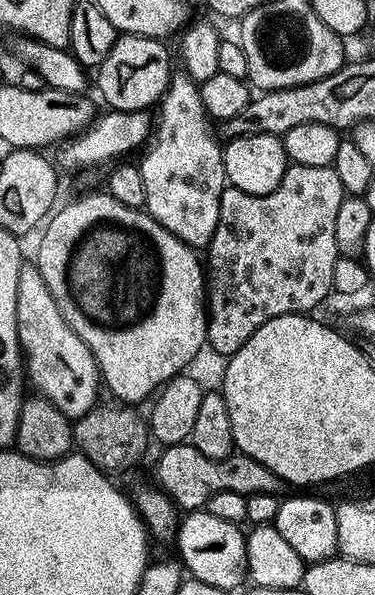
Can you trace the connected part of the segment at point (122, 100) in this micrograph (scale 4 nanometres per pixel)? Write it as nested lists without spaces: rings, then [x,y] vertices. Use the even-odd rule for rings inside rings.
[[[120,35],[112,45],[112,50],[104,56],[98,66],[100,74],[96,85],[104,96],[109,110],[120,110],[123,113],[135,113],[155,106],[169,88],[168,49],[163,40],[139,35]]]

